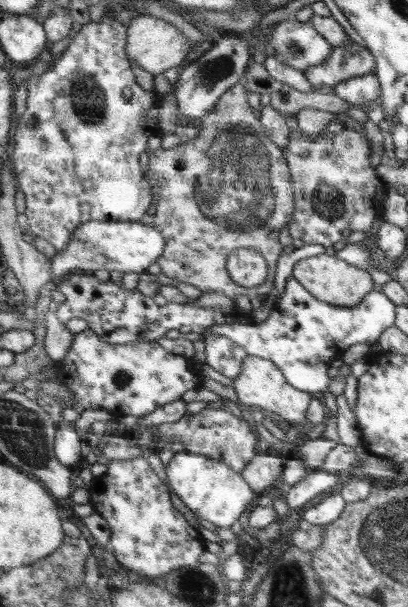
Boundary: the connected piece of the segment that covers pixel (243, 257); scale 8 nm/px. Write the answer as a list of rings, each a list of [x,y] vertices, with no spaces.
[[[254,248],[232,250],[228,254],[226,269],[232,281],[247,289],[264,283],[268,274],[268,264],[264,256]]]

